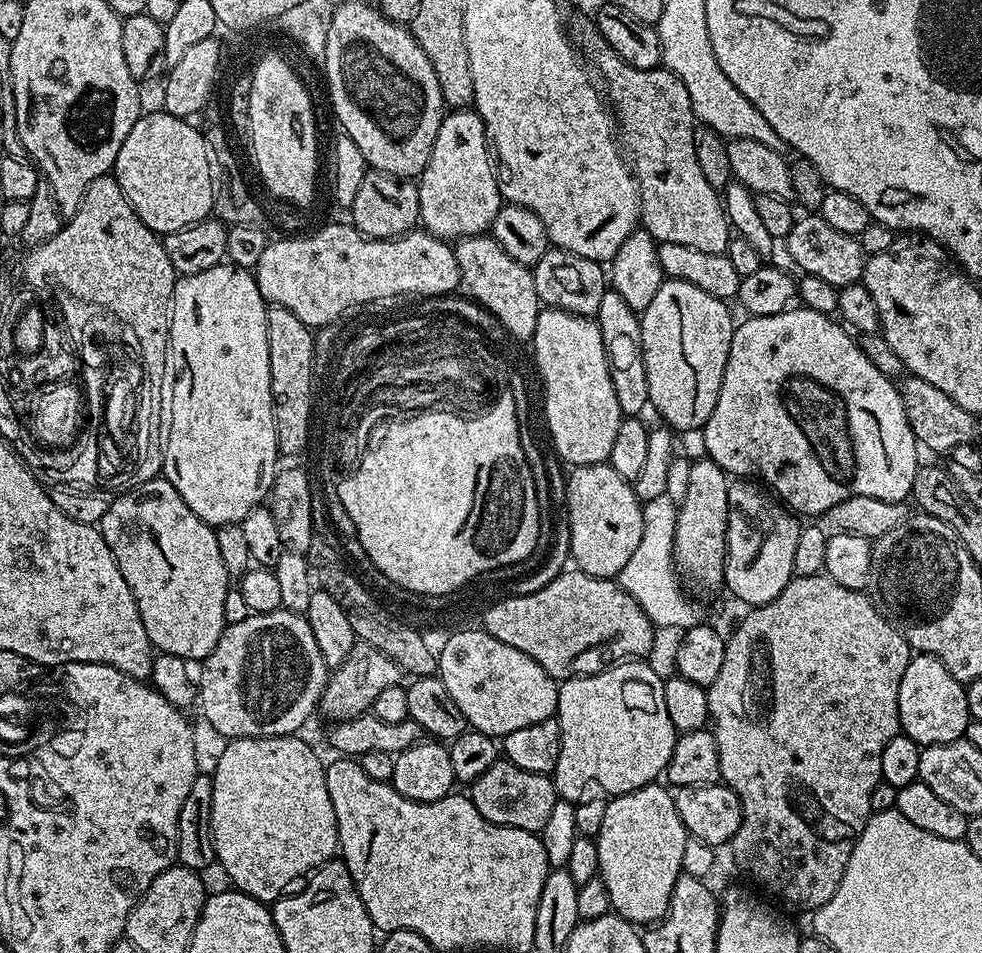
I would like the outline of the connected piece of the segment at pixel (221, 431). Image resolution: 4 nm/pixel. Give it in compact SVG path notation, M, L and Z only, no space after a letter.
M231 262L215 264L210 270L202 270L198 274L180 276L172 291L172 311L168 321L168 348L170 360L176 363L176 377L172 380L172 421L166 424L166 439L162 444L164 463L163 479L168 480L178 494L182 494L182 502L202 518L202 522L219 526L221 524L239 524L247 516L261 507L274 488L275 476L278 471L278 449L276 446L276 423L272 409L272 387L270 386L270 346L266 338L266 318L269 305L262 298L256 285L256 277L249 269L236 267Z

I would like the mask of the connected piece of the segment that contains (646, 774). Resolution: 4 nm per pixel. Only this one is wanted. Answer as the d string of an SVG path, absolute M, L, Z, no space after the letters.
M643 659L617 662L593 676L576 676L559 685L558 706L554 719L562 730L562 750L558 766L550 773L559 799L579 802L585 799L584 787L597 784L609 797L621 796L647 784L657 783L665 775L678 735L670 713L666 711L664 680Z

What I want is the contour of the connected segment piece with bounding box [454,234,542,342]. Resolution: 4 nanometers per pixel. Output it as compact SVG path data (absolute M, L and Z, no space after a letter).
M468 234L463 240L455 241L454 251L458 258L458 270L460 271L460 283L466 289L467 295L471 297L480 307L485 308L490 315L496 318L496 321L504 327L514 341L531 341L534 334L534 326L538 326L538 314L542 307L538 298L538 290L534 290L534 278L532 277L532 268L522 262L514 262L502 246L490 234Z

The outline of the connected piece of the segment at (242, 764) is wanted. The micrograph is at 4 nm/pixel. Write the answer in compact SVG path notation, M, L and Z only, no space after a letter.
M299 735L290 736L263 736L262 738L242 738L241 740L228 740L225 748L221 750L220 757L216 760L216 769L210 772L212 785L214 786L214 802L210 810L212 819L212 841L216 851L218 864L224 867L224 872L233 880L235 887L254 897L256 900L265 902L275 902L285 895L287 886L291 880L307 877L309 873L325 864L327 860L333 859L337 855L340 839L336 829L336 819L334 818L334 806L330 802L330 790L326 790L326 778L324 770L325 761L320 761L320 756L304 740L299 740Z

